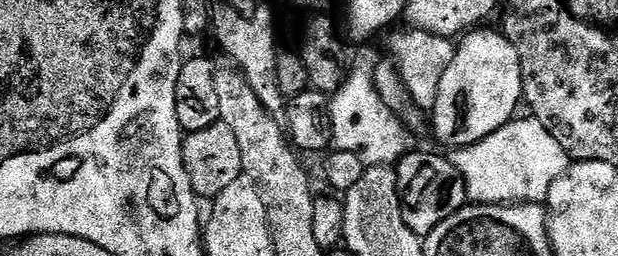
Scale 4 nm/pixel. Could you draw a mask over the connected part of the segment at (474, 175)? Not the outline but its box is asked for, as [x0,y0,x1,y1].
[450,119,566,205]

